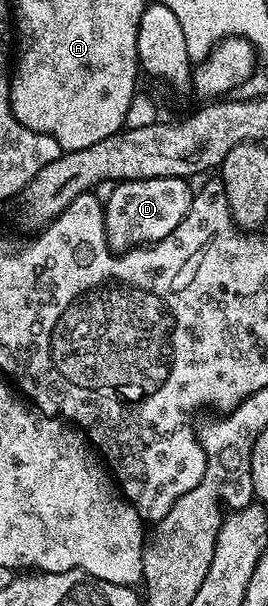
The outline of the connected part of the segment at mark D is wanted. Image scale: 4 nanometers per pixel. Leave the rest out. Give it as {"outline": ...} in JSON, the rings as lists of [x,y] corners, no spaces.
{"outline":[[[144,178],[115,183],[111,196],[104,200],[106,237],[111,249],[120,253],[168,238],[192,206],[195,189],[190,184],[186,178]]]}

